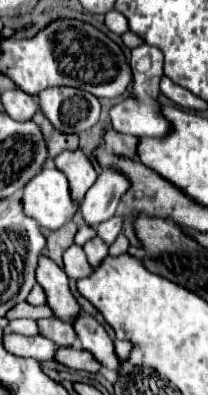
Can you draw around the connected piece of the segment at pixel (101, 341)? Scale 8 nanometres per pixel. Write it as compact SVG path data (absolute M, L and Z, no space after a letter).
M81 313L73 319L71 325L73 325L77 339L85 351L93 353L105 367L109 367L113 371L119 369L119 359L113 351L113 343L109 339L107 331L103 329L103 325L95 317Z

